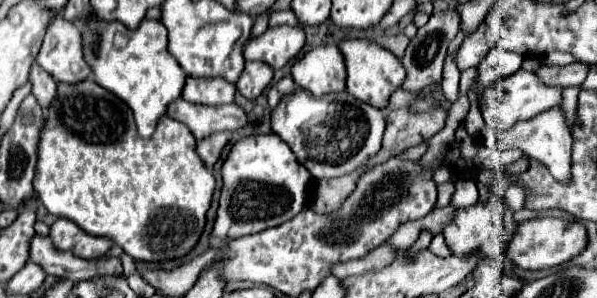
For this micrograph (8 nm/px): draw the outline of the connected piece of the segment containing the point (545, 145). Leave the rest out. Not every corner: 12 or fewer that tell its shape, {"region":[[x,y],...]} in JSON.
{"region":[[560,107],[518,121],[500,149],[520,149],[572,181],[572,135]]}

